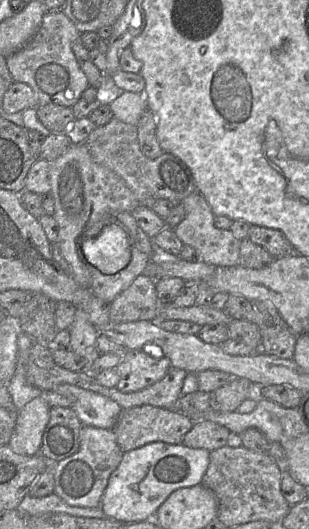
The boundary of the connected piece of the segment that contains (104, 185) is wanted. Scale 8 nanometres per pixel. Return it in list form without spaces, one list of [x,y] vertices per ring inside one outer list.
[[[84,143],[70,145],[50,163],[49,181],[55,204],[53,217],[58,224],[59,250],[71,267],[74,281],[90,288],[90,273],[80,248],[82,238],[97,236],[105,226],[116,224],[119,213],[131,213],[140,202],[116,173],[93,161]]]

